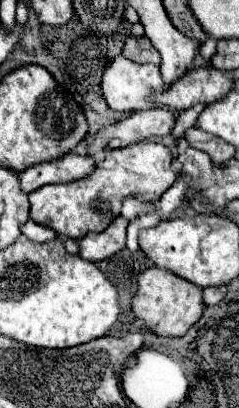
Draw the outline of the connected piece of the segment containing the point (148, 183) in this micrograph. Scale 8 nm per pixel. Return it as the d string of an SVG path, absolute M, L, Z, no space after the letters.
M138 142L118 150L106 150L106 158L96 164L96 170L70 184L50 184L30 194L30 220L52 228L58 236L72 240L86 232L102 232L118 214L124 196L134 196L140 202L156 202L178 178L170 168L172 154L166 146L154 142Z

